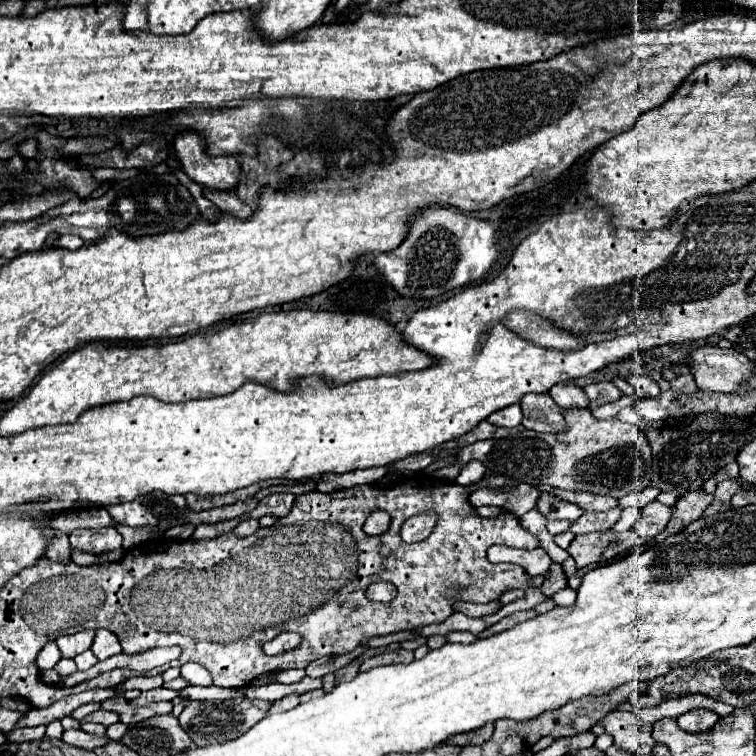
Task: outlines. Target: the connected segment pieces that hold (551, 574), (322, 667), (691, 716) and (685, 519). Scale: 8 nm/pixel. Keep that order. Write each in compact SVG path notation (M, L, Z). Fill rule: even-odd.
M552 563L544 577L546 577L546 579L544 579L544 585L542 585L542 593L544 593L546 597L552 597L556 591L560 591L560 589L566 587L566 577L564 577L562 567L560 567L558 563Z
M360 645L358 649L354 649L354 651L348 653L348 655L334 655L334 657L322 657L322 659L318 659L318 661L312 661L312 663L306 667L306 675L308 675L308 677L324 677L326 673L334 673L334 671L338 671L340 667L348 665L352 659L360 657L366 649L368 649L368 645Z
M690 709L677 718L680 728L688 733L700 733L706 729L712 729L718 721L718 715L708 709Z
M688 491L688 493L684 493L676 501L676 505L672 507L672 517L670 517L670 523L666 527L666 533L674 535L674 533L686 529L692 521L700 519L710 501L712 501L712 495L708 495L704 491Z

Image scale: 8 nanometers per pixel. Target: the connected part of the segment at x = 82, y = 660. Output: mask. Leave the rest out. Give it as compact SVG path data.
M88 649L88 651L84 651L84 653L80 653L80 655L76 655L74 657L74 661L76 661L76 665L78 665L78 669L80 671L88 671L90 667L94 667L96 663L98 663L98 659L92 655L92 651Z

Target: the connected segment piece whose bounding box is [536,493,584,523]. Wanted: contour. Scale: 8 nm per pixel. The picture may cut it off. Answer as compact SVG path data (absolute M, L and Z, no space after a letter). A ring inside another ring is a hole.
M540 493L540 499L538 499L538 511L542 515L546 515L548 519L568 519L568 521L578 521L580 515L584 513L582 507L578 505L572 505L568 501L562 501L550 493Z

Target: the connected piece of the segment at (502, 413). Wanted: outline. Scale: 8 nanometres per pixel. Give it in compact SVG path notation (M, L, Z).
M514 403L510 407L504 407L496 413L492 413L488 417L488 421L492 425L498 425L498 427L516 427L522 423L522 409L520 409L520 403Z

